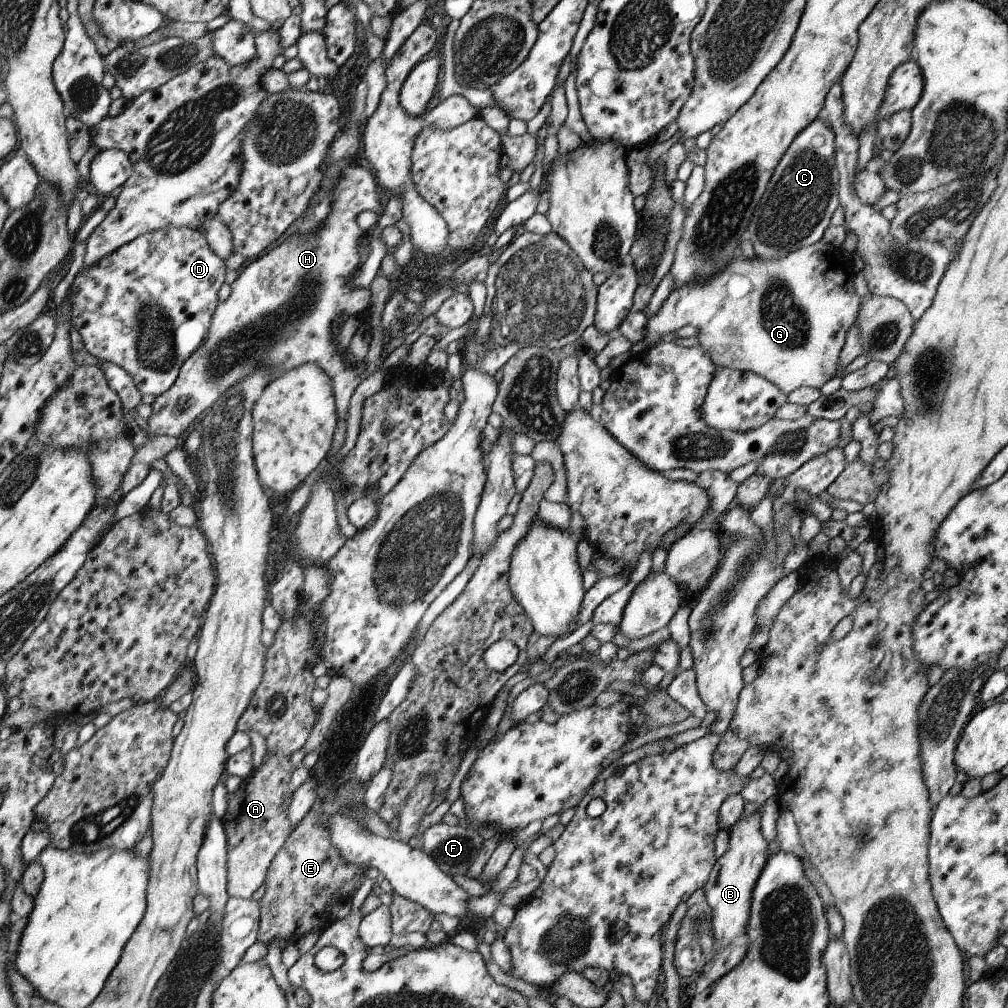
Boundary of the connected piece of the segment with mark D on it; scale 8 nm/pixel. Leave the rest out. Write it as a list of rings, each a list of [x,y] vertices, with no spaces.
[[[166,227],[146,233],[145,235],[137,236],[132,242],[128,242],[112,254],[106,255],[100,262],[79,270],[79,273],[75,276],[68,290],[67,296],[73,304],[74,328],[78,330],[80,336],[82,336],[84,348],[92,354],[92,356],[99,358],[100,361],[108,360],[108,362],[121,366],[132,377],[135,387],[140,391],[142,396],[160,396],[173,386],[174,381],[180,374],[182,366],[184,366],[185,362],[197,351],[198,346],[201,346],[208,338],[214,312],[216,312],[216,308],[219,306],[218,290],[220,290],[220,286],[224,284],[224,274],[226,274],[224,262],[222,262],[221,257],[214,252],[209,241],[206,240],[204,234],[198,229],[193,229],[192,227]]]

